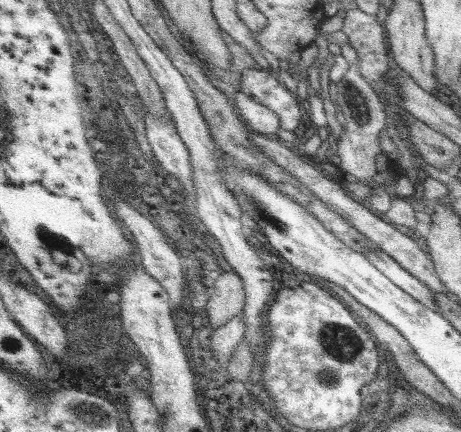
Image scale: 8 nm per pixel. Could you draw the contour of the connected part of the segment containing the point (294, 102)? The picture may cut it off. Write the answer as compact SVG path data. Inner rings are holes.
M246 68L240 74L240 92L279 116L280 128L294 131L300 122L300 100L273 72Z

